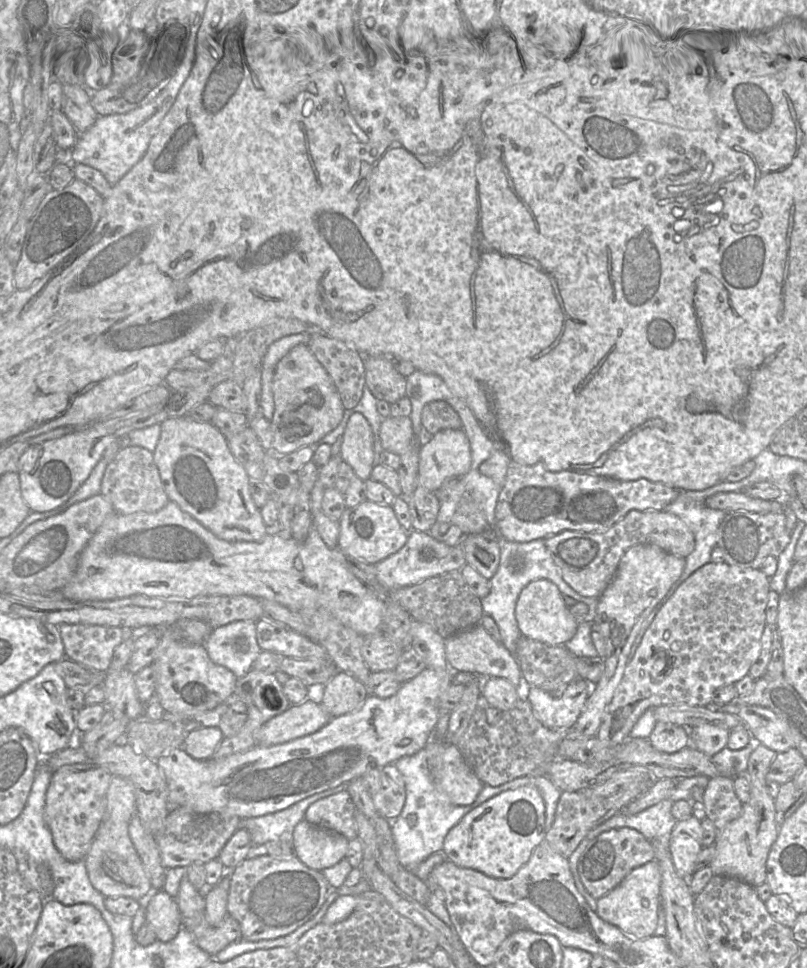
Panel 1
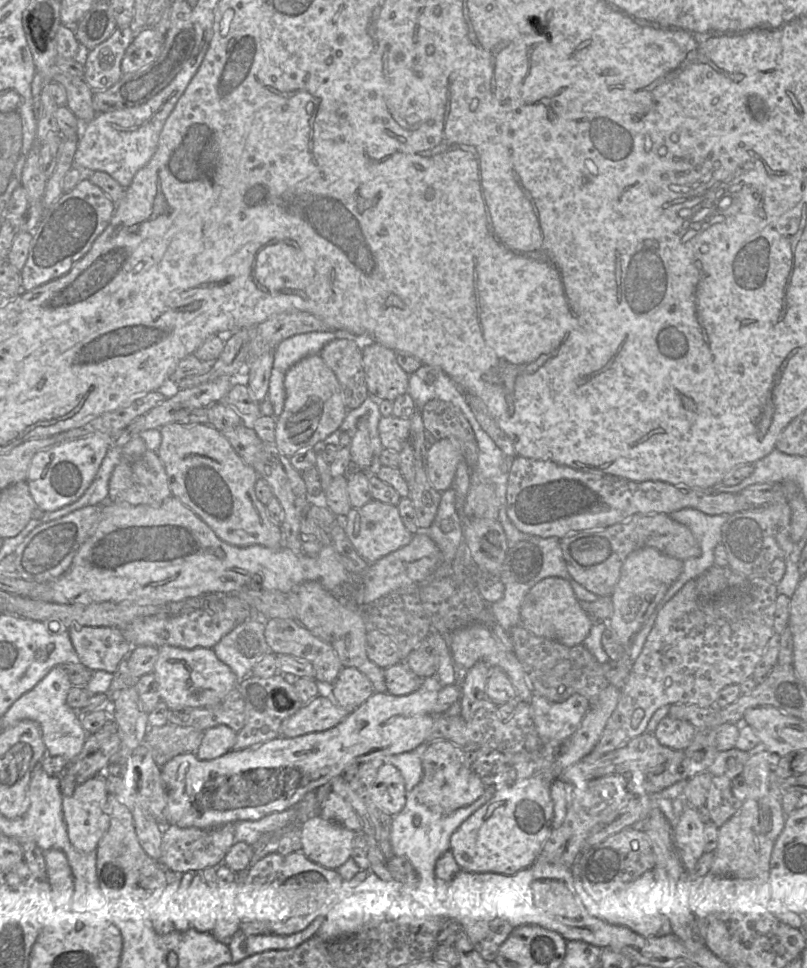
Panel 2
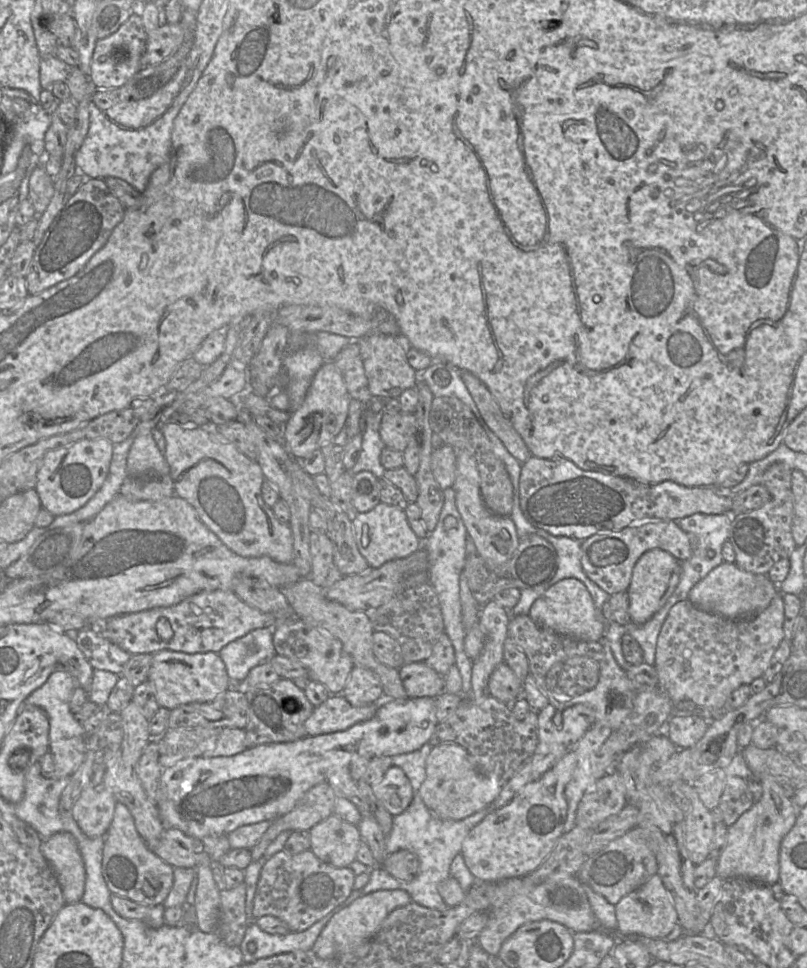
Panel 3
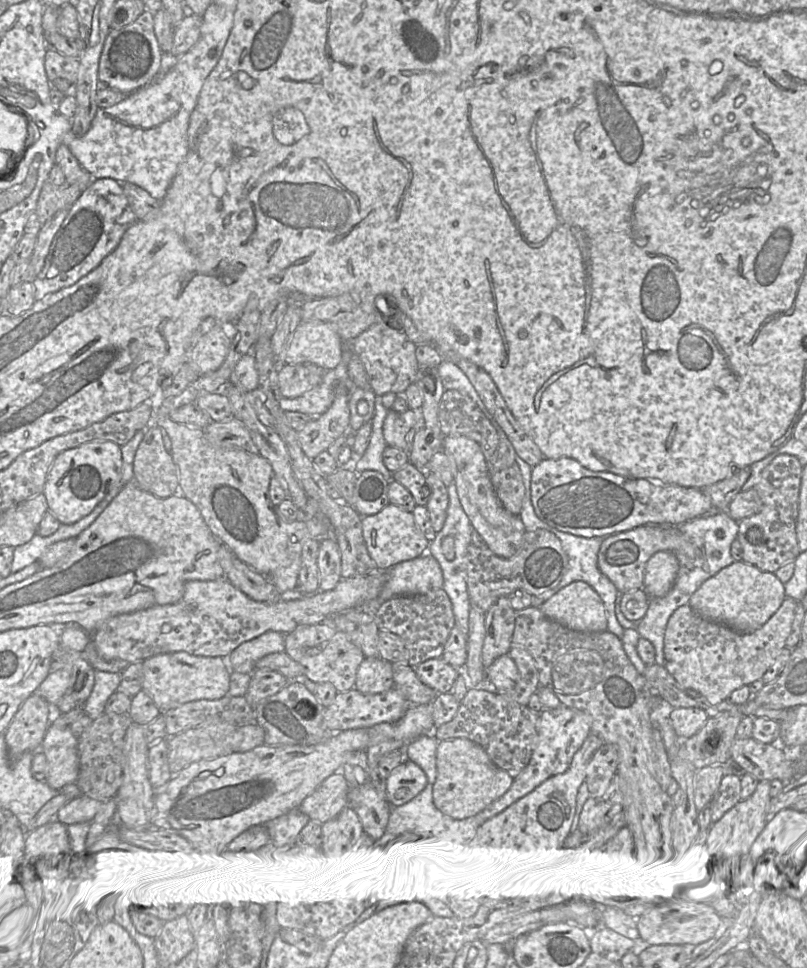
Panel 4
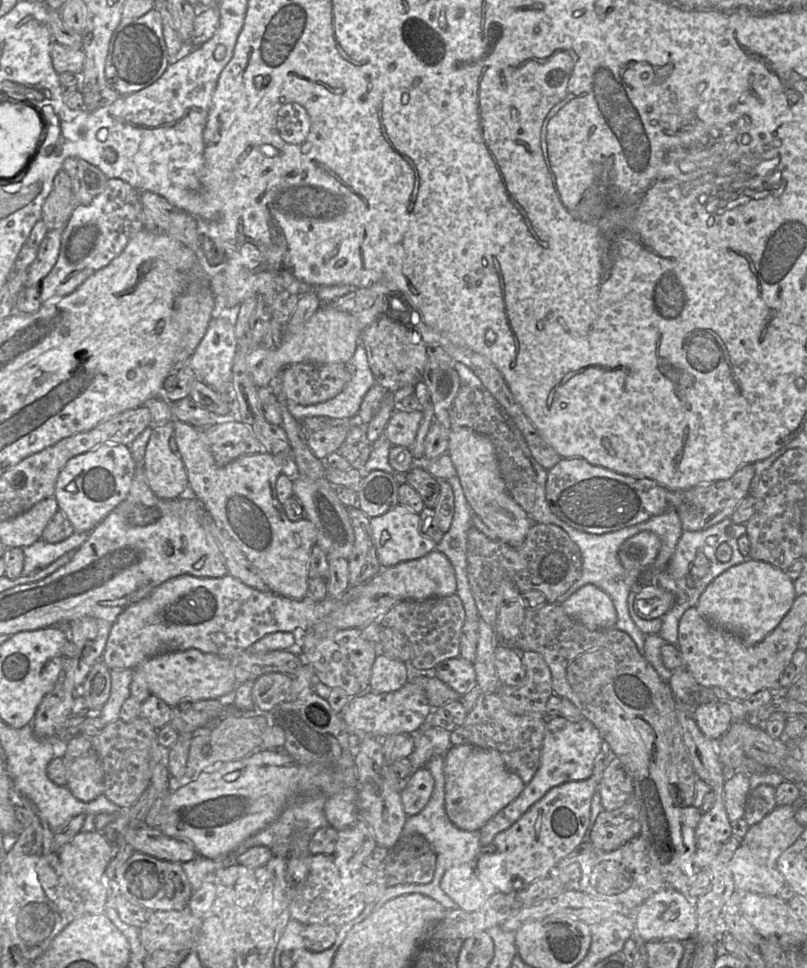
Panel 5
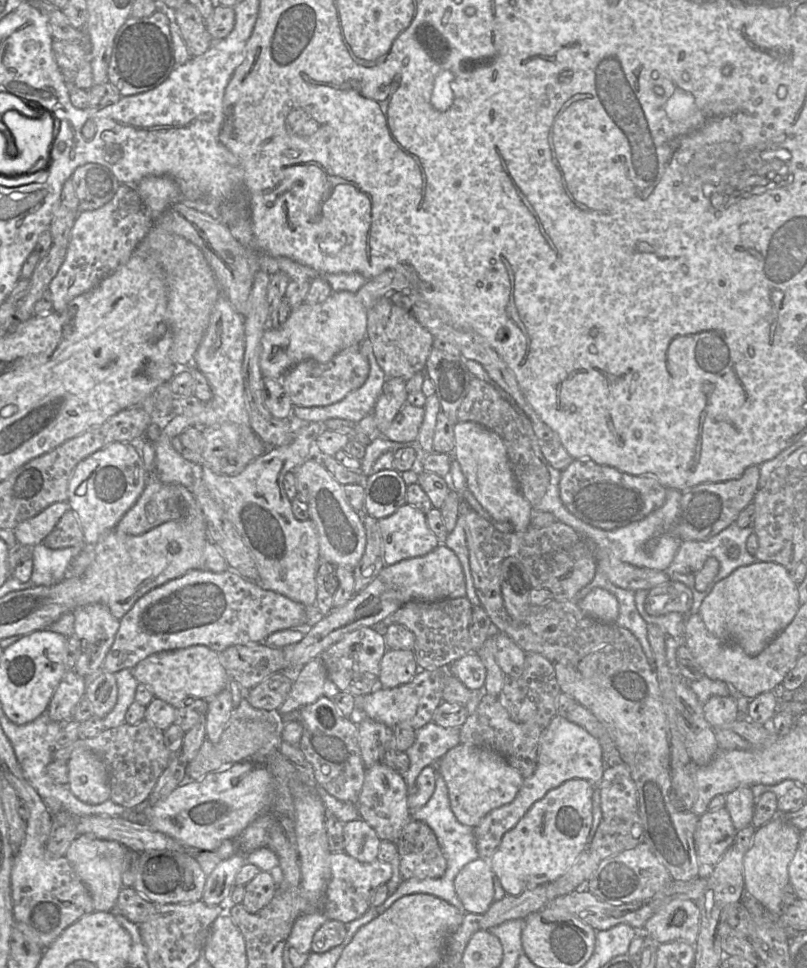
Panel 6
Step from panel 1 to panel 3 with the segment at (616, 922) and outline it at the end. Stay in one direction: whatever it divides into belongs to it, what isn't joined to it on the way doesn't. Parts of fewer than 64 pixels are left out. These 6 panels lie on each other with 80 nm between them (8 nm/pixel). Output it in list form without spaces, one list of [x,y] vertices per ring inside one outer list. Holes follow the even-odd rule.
[[[656,873],[638,889],[624,896],[616,905],[617,932],[625,937],[666,939],[678,926],[678,915],[672,899]]]

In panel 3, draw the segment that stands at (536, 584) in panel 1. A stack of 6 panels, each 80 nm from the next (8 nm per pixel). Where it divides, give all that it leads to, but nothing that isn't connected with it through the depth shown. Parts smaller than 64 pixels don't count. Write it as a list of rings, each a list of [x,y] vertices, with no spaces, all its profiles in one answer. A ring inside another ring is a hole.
[[[567,578],[550,585],[532,604],[528,615],[540,627],[578,640],[593,642],[605,634],[606,619],[598,611],[586,586]]]

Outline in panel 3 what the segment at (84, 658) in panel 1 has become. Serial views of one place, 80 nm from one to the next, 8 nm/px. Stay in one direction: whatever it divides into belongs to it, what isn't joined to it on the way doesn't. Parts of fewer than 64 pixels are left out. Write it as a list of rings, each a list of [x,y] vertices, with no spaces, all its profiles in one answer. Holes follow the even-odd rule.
[[[96,627],[82,629],[69,636],[76,641],[78,648],[94,670],[105,670],[120,676],[131,657]]]

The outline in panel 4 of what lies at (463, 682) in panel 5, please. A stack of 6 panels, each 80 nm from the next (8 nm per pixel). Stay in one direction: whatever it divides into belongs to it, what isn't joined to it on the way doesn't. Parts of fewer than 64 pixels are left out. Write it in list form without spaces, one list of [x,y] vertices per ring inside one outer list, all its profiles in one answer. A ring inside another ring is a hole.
[[[442,658],[429,659],[412,668],[419,680],[438,694],[451,693],[459,674],[458,669],[446,663]]]

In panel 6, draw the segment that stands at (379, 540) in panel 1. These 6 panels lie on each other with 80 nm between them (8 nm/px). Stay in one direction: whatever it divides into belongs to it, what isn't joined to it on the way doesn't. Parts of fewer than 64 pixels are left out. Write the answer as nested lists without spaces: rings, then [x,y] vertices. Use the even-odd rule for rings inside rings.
[[[404,504],[392,515],[378,519],[386,566],[402,560],[424,556],[439,546],[427,524],[426,514]]]

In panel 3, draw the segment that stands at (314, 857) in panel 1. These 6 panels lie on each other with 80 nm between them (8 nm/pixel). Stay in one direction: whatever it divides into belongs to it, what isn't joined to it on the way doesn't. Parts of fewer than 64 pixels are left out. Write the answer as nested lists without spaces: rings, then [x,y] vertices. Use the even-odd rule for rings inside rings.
[[[332,814],[310,830],[310,849],[321,861],[335,867],[348,867],[356,860],[360,846],[358,826]]]

